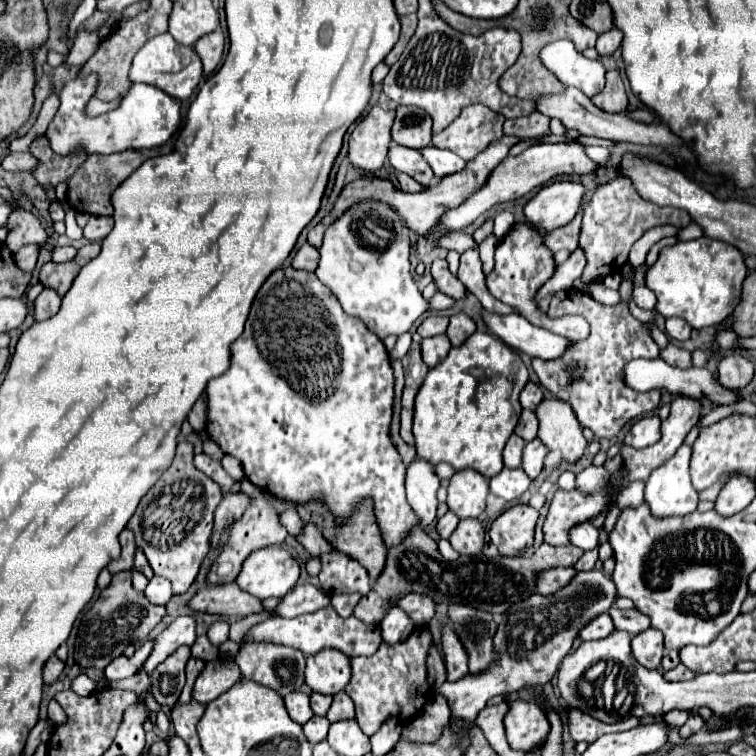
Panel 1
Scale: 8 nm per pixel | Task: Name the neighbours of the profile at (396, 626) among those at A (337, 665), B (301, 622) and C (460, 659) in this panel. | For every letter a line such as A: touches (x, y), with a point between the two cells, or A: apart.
A: apart
B: touches (380, 633)
C: apart

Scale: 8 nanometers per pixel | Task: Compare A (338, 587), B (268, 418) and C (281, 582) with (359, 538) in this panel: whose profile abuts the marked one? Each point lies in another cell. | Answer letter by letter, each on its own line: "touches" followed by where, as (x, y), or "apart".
A: touches (358, 563)
B: touches (349, 517)
C: apart

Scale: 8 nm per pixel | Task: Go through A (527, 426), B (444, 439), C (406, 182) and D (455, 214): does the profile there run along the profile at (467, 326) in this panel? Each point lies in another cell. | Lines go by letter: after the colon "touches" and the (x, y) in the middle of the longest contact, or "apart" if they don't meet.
A: apart
B: touches (464, 340)
C: apart
D: apart

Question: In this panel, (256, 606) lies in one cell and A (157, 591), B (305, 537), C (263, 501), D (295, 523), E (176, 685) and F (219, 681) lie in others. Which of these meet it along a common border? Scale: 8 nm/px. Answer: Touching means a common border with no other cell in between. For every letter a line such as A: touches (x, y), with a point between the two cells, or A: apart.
A: apart
B: apart
C: touches (220, 583)
D: apart
E: apart
F: apart

